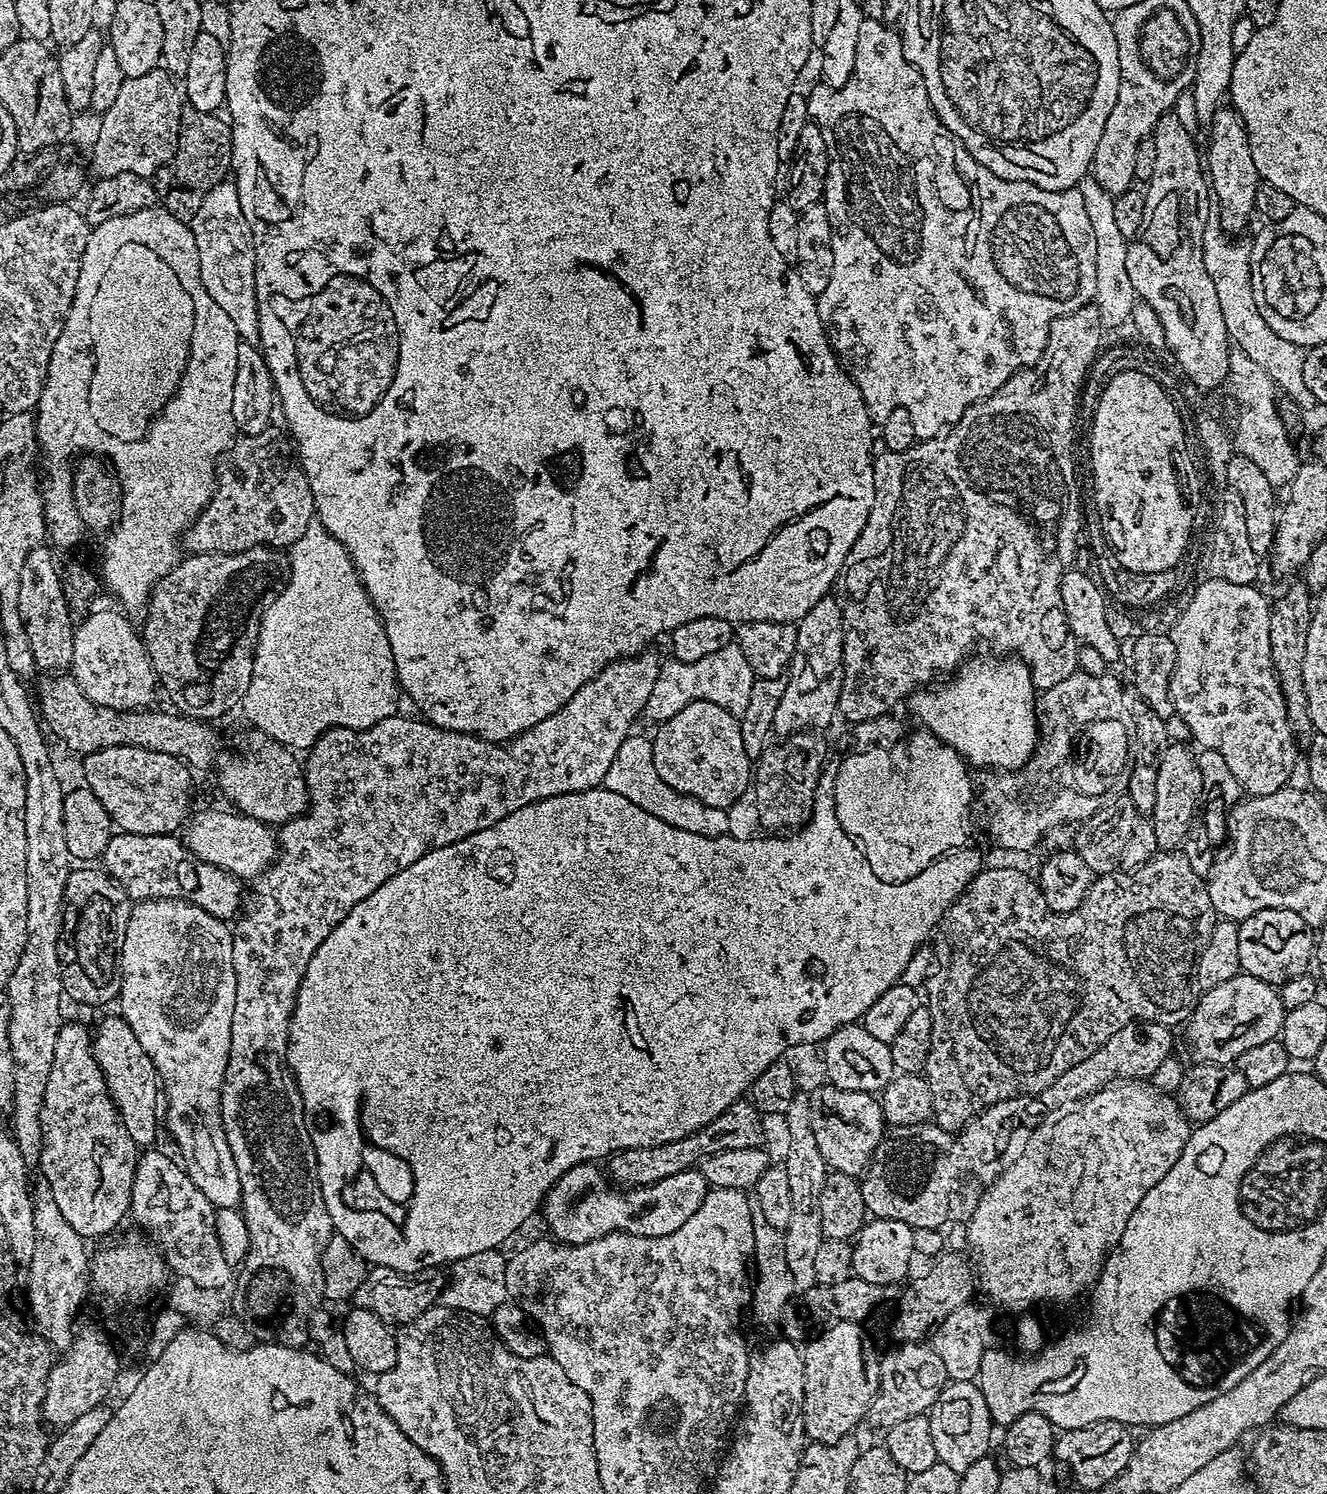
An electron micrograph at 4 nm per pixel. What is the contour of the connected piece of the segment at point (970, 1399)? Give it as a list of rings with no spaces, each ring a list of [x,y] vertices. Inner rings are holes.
[[[954,1380],[945,1385],[937,1400],[938,1409],[929,1413],[930,1430],[934,1439],[937,1461],[963,1475],[976,1461],[987,1457],[992,1440],[994,1421],[989,1414],[985,1396],[977,1383]]]

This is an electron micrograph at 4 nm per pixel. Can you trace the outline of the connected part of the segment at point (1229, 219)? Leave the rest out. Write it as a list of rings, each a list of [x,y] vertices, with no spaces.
[[[1221,106],[1210,122],[1212,138],[1206,150],[1206,172],[1210,177],[1210,188],[1218,205],[1220,220],[1228,230],[1234,232],[1244,227],[1254,216],[1256,191],[1261,184],[1260,175],[1254,166],[1254,154],[1248,141],[1248,130],[1244,119],[1231,106]]]

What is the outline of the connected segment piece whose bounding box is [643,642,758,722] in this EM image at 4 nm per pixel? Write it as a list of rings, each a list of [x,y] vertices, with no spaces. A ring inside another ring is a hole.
[[[735,642],[699,662],[684,664],[675,658],[665,659],[660,665],[658,682],[654,682],[654,690],[650,690],[650,702],[646,702],[643,719],[666,722],[674,718],[682,706],[690,706],[690,702],[695,700],[714,702],[714,706],[722,706],[731,716],[739,718],[750,703],[750,690],[757,679],[754,670],[750,670],[750,662],[746,662],[746,657]]]

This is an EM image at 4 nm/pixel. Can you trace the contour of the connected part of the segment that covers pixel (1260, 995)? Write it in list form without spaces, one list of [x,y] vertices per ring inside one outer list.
[[[1241,974],[1207,989],[1197,999],[1196,1008],[1186,1024],[1188,1040],[1193,1050],[1201,1056],[1201,1061],[1231,1065],[1253,1046],[1262,1046],[1262,1042],[1277,1039],[1280,1027],[1284,1024],[1285,1011],[1280,993],[1273,985]]]

